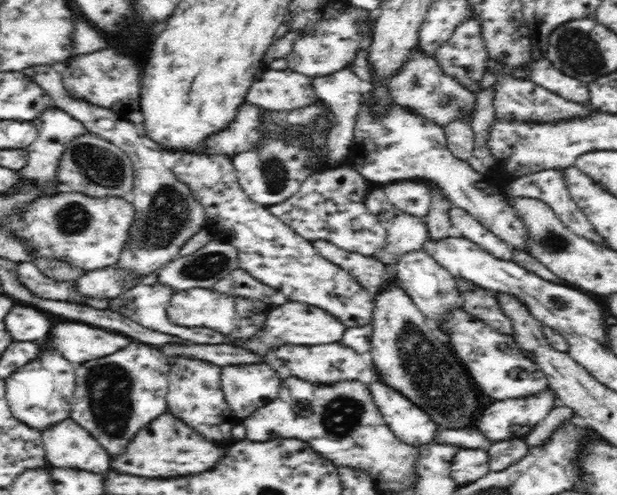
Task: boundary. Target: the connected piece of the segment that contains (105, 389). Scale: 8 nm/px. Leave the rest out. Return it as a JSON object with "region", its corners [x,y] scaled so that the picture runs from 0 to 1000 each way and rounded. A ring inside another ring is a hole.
{"region":[[[209,693],[206,701],[182,713],[177,721],[141,729],[123,741],[122,810],[113,846],[154,881],[180,923],[190,923],[222,873],[235,867],[245,851],[271,830],[269,800],[274,784],[271,754],[274,725],[254,705],[232,693]]]}

